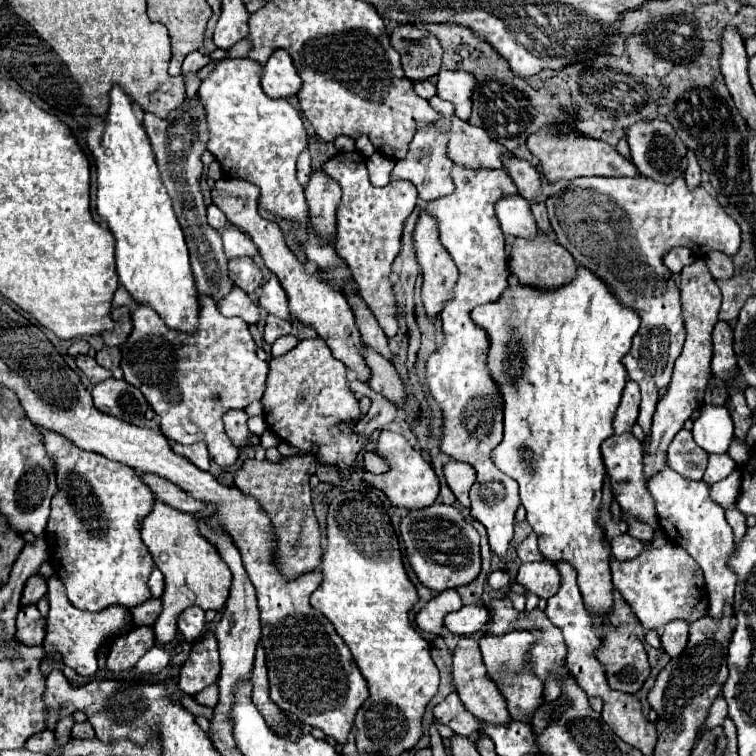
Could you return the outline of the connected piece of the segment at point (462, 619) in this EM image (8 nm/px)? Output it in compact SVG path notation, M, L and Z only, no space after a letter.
M470 604L462 606L458 612L452 612L446 616L446 628L454 634L474 634L484 628L484 624L490 620L490 612L484 604Z

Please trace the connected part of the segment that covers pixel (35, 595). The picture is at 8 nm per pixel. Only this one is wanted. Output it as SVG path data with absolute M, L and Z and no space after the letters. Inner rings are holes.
M32 576L28 578L26 586L24 586L24 592L22 592L22 606L30 606L30 604L36 604L42 596L46 594L46 582L42 576Z

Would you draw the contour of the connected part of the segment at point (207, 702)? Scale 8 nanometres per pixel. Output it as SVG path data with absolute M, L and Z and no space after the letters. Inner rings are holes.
M212 684L212 686L204 688L200 694L196 694L196 696L194 696L194 700L196 700L198 704L202 704L202 706L214 708L214 706L216 706L216 702L218 702L218 686L216 686L216 684Z

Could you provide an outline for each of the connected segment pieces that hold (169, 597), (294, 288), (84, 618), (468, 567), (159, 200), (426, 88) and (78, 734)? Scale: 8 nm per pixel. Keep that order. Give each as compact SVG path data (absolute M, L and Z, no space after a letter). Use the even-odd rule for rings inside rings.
M156 500L152 514L148 514L142 522L142 540L166 580L166 590L162 596L164 612L160 618L166 618L166 610L176 606L200 606L202 610L224 608L232 580L230 568L222 562L216 548L200 536L192 514L184 514Z
M220 178L212 188L212 204L216 204L236 228L240 228L242 232L246 232L252 238L252 242L258 246L258 252L262 254L266 266L278 276L282 288L288 294L292 316L296 316L302 324L314 328L318 332L318 336L328 344L332 356L336 360L340 360L342 364L346 364L346 368L354 370L358 374L358 380L368 382L370 368L362 356L362 350L366 344L362 342L360 330L356 328L350 304L346 302L346 298L340 292L332 290L332 286L324 284L316 274L306 272L306 268L296 260L296 256L286 246L278 224L264 220L258 214L258 198L260 198L260 188L256 188L250 182L238 180L238 178L236 180Z
M52 576L52 580L48 580L48 598L50 598L50 612L46 618L48 634L44 640L44 650L58 652L62 656L64 664L70 666L72 670L76 670L80 676L96 674L98 648L104 642L128 632L133 626L128 609L122 608L122 606L112 606L102 612L78 610L72 604L68 604L68 598L64 596L64 586L60 586L60 580L56 576Z
M436 502L422 510L410 510L400 524L400 534L406 544L406 556L418 576L418 580L434 592L460 588L476 580L480 574L480 536L462 520L462 514L454 506Z
M118 86L112 88L108 116L104 120L96 116L88 116L88 128L84 136L96 160L96 172L98 172L96 210L116 238L116 272L118 272L120 284L130 292L130 296L136 302L156 310L156 314L168 324L168 328L184 334L194 334L198 330L200 304L198 304L198 292L196 292L194 276L190 268L186 240L176 220L176 214L172 210L170 196L160 180L144 126L138 122L132 110L132 100L124 94L124 90L120 90Z
M428 80L414 82L414 88L416 88L416 94L422 96L422 98L426 98L426 100L430 100L432 96L436 96L436 86L432 82L428 82Z
M88 722L76 724L76 726L72 728L72 738L78 738L78 740L94 738L94 728L92 728L92 724L88 724Z

